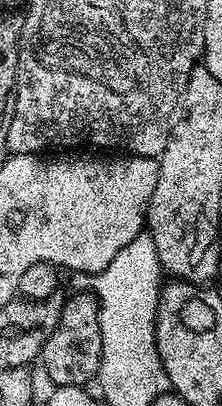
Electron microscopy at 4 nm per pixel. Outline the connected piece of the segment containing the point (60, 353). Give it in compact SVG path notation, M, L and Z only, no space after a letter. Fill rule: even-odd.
M82 298L72 300L65 306L65 312L58 316L53 336L44 344L42 361L44 372L53 380L53 385L91 385L100 374L102 362L102 328L99 326L99 307Z

